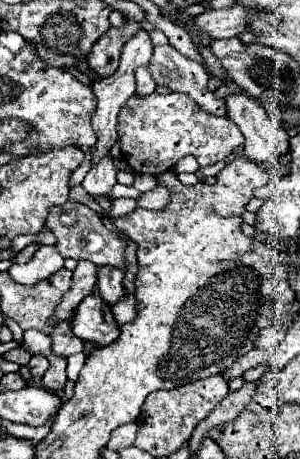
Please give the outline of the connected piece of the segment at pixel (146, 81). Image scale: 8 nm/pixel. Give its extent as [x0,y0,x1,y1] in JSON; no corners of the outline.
[135,65,155,93]

